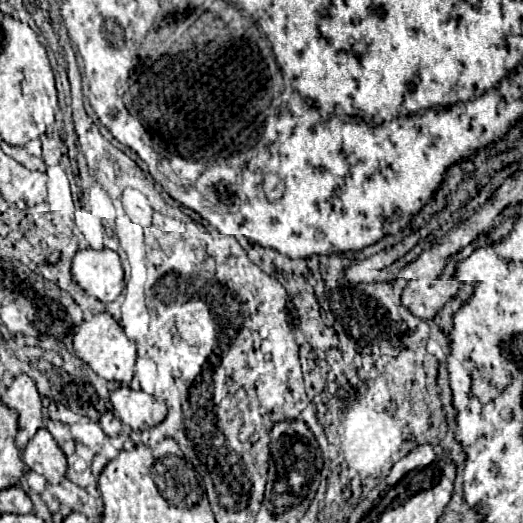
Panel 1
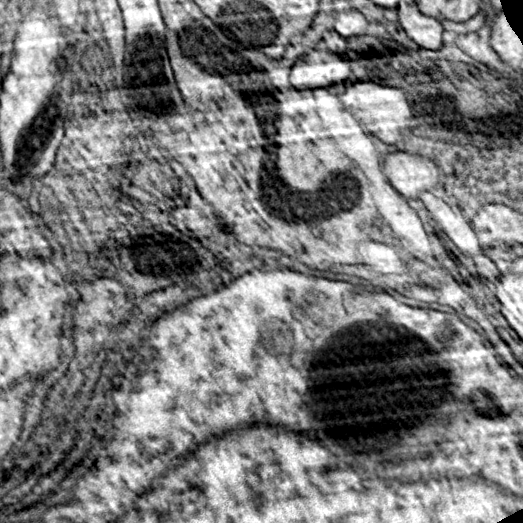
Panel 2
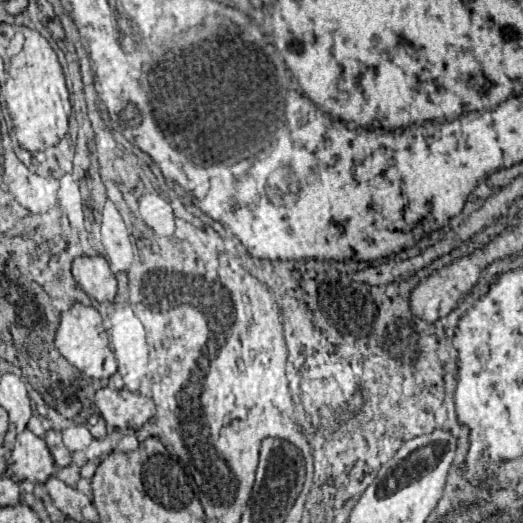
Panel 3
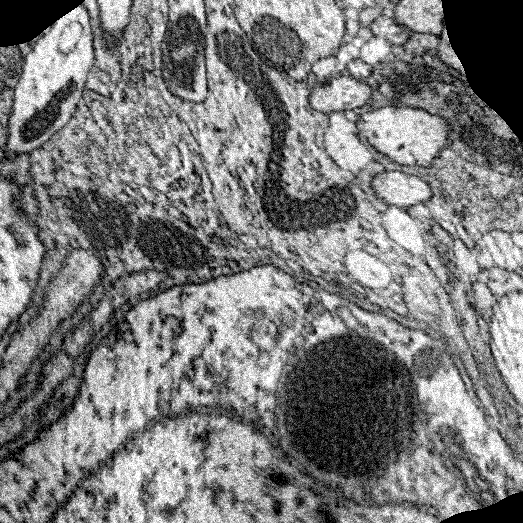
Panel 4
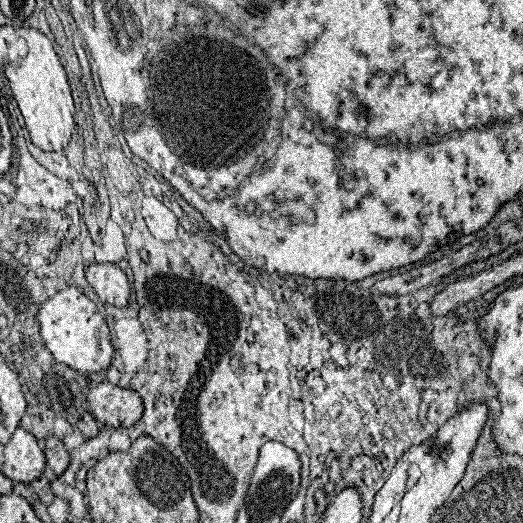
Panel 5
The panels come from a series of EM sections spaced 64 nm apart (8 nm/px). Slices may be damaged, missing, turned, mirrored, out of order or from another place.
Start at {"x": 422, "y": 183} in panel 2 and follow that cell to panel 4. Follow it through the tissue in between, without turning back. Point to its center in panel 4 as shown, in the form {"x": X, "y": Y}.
{"x": 402, "y": 189}

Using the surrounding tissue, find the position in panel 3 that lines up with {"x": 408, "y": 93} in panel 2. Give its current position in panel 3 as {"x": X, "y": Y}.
{"x": 55, "y": 346}

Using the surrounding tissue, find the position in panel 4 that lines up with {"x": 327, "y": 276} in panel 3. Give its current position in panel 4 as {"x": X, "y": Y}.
{"x": 200, "y": 268}

